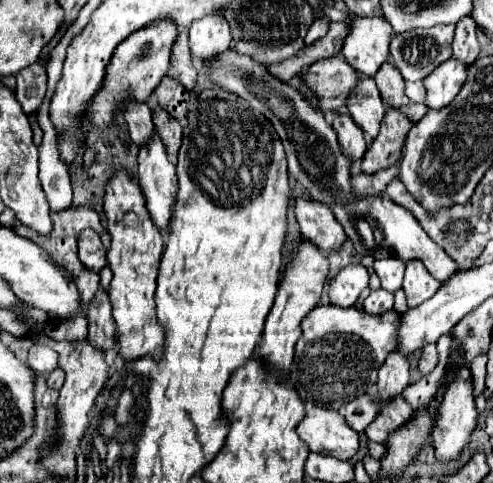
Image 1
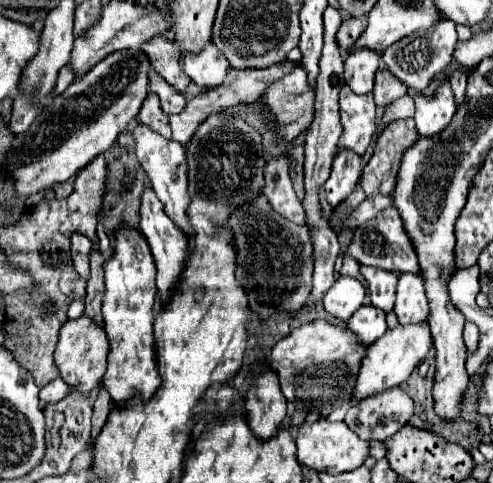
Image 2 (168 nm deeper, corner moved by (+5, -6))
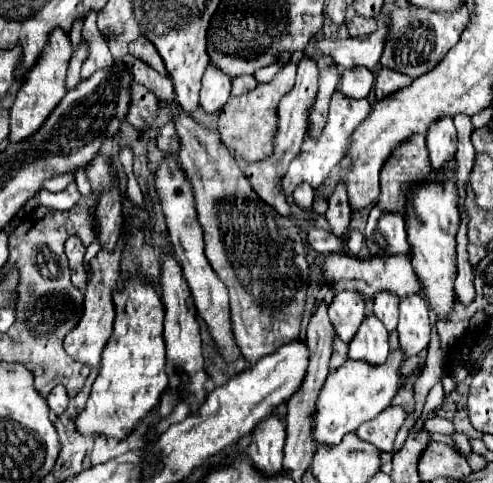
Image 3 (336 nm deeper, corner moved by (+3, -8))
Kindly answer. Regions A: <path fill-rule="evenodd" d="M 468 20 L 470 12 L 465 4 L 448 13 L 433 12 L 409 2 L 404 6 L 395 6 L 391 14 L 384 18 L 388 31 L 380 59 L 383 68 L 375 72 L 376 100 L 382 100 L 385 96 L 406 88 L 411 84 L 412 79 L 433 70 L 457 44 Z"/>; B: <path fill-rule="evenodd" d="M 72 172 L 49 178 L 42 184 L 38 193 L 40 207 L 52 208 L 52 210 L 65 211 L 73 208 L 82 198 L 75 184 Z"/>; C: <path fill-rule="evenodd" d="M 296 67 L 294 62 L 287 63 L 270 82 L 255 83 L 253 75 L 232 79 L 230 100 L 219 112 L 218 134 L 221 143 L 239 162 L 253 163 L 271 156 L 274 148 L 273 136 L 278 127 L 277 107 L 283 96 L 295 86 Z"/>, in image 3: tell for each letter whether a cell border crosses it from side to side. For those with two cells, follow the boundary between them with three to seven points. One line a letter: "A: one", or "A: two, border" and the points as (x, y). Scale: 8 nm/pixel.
A: two, border (383, 66), (400, 71), (411, 79)
B: two, border (73, 182), (60, 191), (41, 191)
C: two, border (258, 85), (249, 91), (230, 97)

